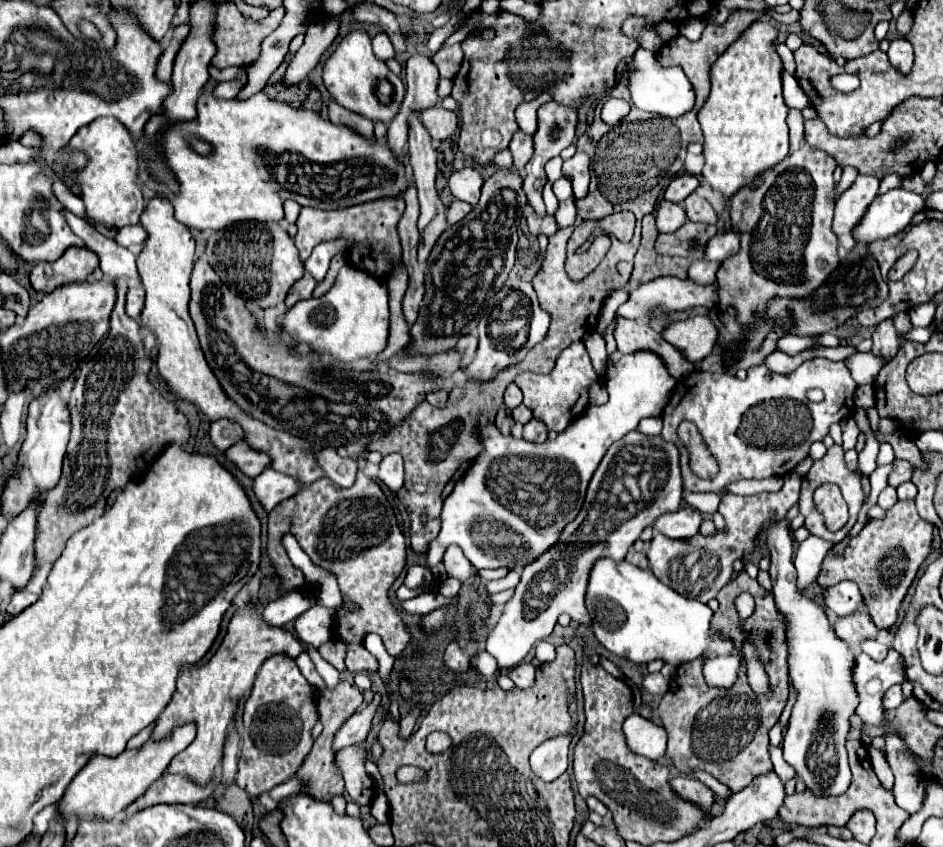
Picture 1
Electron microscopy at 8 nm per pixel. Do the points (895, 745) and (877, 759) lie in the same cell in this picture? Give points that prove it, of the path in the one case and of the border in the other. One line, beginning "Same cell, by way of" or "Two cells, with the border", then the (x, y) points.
Two cells, with the border (886, 756), (888, 765), (890, 766), (890, 769), (893, 771), (895, 777), (895, 783), (892, 790)

